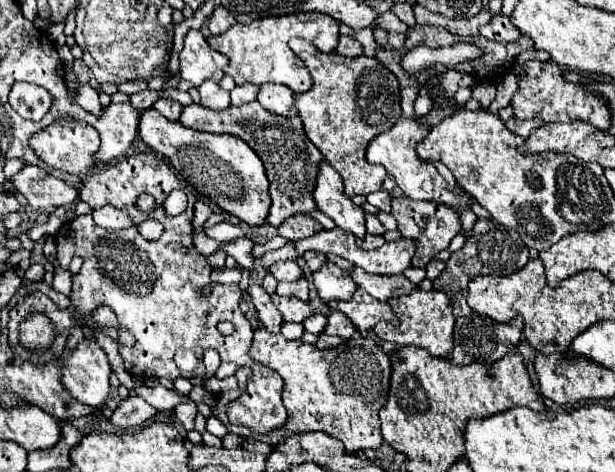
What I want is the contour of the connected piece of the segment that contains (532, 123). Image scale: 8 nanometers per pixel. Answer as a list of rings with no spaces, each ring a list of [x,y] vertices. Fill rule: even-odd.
[[[512,116],[512,118],[506,122],[506,128],[512,130],[512,132],[516,132],[516,134],[522,136],[522,138],[528,138],[528,136],[532,134],[532,130],[536,130],[536,128],[540,128],[540,126],[542,126],[540,120],[520,120],[520,118],[516,118],[516,116]]]

